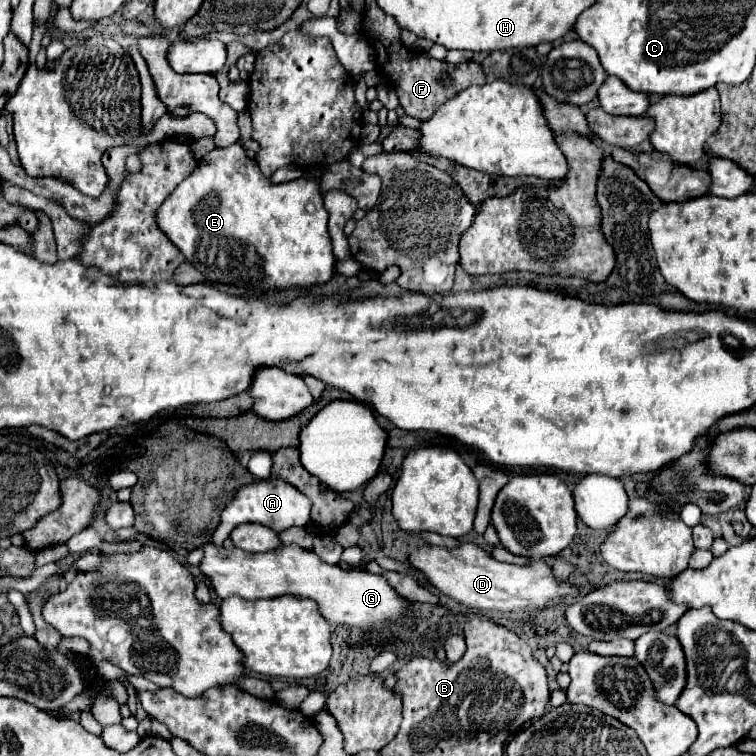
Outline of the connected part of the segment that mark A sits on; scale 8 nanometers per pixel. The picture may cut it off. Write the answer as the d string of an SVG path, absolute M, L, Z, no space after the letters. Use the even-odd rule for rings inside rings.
M282 478L256 480L252 484L246 484L226 504L226 508L222 512L222 522L212 536L212 544L222 548L222 542L230 534L230 530L238 524L244 524L244 522L256 522L256 524L268 526L274 532L282 532L292 526L306 526L310 522L310 500L298 488L284 482Z

